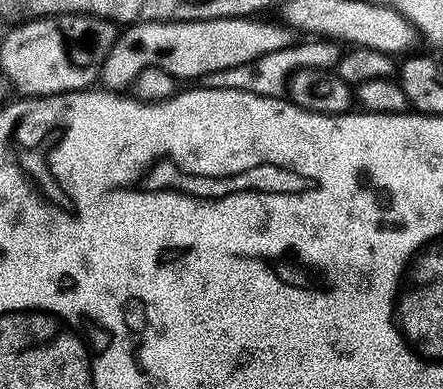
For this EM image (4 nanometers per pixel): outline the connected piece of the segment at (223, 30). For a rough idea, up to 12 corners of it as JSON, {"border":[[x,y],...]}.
{"border":[[255,16],[138,22],[119,33],[101,85],[125,91],[144,68],[179,80],[299,45]]}

